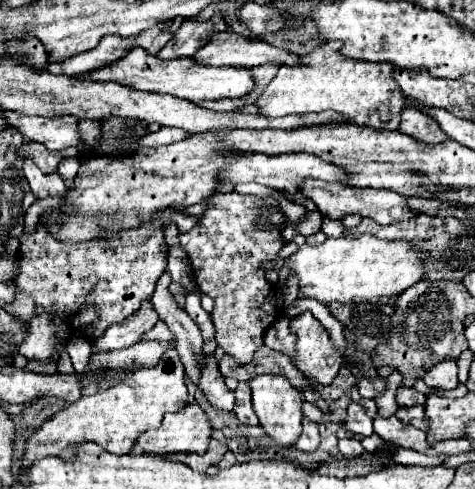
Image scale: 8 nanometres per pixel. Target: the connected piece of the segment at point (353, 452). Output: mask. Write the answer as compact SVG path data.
M347 437L347 439L339 441L339 453L341 453L343 457L357 457L357 455L363 453L363 445L361 445L359 441Z

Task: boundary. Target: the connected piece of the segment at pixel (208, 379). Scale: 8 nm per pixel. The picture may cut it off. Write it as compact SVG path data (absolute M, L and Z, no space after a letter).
M203 355L201 357L201 379L199 379L201 391L207 395L213 407L223 409L223 411L233 411L235 405L235 395L233 391L225 385L223 375L219 373L219 363L213 355Z

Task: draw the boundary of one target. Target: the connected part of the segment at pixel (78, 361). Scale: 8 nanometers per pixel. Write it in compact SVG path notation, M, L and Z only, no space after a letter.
M76 337L69 341L66 350L75 372L79 374L85 372L92 355L90 342L87 339L83 339L83 337Z

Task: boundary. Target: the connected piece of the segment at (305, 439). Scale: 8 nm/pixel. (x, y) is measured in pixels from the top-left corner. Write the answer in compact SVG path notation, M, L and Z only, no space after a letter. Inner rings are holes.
M307 417L303 419L303 433L301 437L297 439L295 447L299 451L315 451L319 447L319 425L309 421Z

